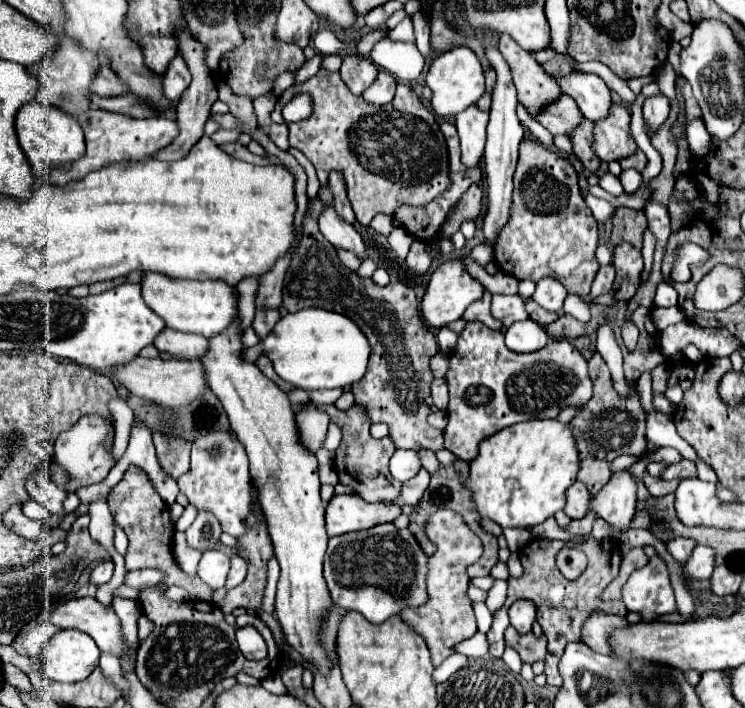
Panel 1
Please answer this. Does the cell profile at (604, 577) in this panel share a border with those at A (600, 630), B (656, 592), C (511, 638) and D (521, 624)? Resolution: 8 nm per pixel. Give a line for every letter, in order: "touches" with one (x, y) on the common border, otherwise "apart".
A: touches (608, 613)
B: touches (624, 604)
C: touches (546, 645)
D: touches (520, 599)

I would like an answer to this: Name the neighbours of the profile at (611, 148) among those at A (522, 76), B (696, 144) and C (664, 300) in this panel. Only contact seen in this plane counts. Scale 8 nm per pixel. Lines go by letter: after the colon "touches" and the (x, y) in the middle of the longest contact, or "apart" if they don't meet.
A: apart
B: apart
C: apart

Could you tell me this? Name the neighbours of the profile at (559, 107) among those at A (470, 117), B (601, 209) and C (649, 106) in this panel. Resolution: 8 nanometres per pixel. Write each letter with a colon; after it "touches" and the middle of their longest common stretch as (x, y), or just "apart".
A: apart
B: apart
C: apart

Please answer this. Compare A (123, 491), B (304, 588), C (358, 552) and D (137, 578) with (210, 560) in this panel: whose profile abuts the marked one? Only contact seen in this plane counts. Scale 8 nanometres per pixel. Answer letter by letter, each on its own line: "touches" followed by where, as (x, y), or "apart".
A: touches (201, 579)
B: apart
C: apart
D: apart

